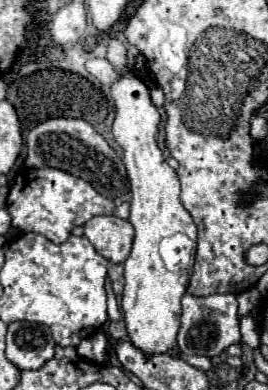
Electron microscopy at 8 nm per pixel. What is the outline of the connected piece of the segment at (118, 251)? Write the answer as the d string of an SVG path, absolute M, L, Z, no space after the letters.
M95 215L85 223L85 237L107 261L123 263L131 251L133 227L115 215Z

